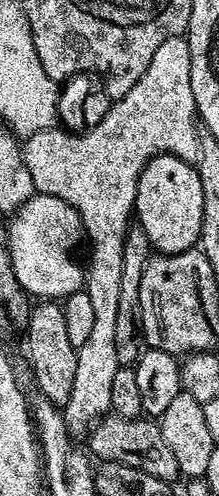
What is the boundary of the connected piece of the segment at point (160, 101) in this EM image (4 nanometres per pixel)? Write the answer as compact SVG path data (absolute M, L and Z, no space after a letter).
M186 36L165 39L161 47L157 47L153 55L153 63L145 67L145 75L133 83L133 87L124 97L112 100L109 111L101 123L82 130L84 133L66 133L61 127L37 131L32 137L22 142L23 162L29 167L29 175L33 179L36 190L45 195L57 195L57 199L65 199L79 212L86 240L91 241L91 253L95 257L103 257L103 289L86 290L89 300L93 302L94 322L85 343L77 350L77 372L73 378L73 392L69 394L69 403L62 405L65 427L72 437L82 438L100 417L111 413L111 390L113 375L117 375L120 363L117 359L117 302L121 296L121 266L125 252L125 235L127 226L132 224L135 212L135 196L137 183L141 179L141 171L160 153L168 153L182 161L198 162L201 151L200 126L197 124L195 100L193 99L193 83L191 82L191 56Z

